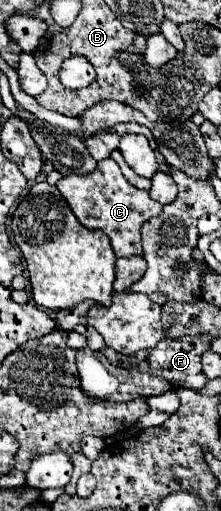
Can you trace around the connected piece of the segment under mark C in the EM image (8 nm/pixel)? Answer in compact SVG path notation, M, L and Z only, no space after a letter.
M103 159L97 163L95 171L79 177L67 175L57 183L57 189L67 199L71 211L81 225L89 229L99 229L111 239L111 247L117 257L143 255L141 249L141 225L161 213L161 203L155 203L147 191L135 189L121 173L119 165L113 159Z

